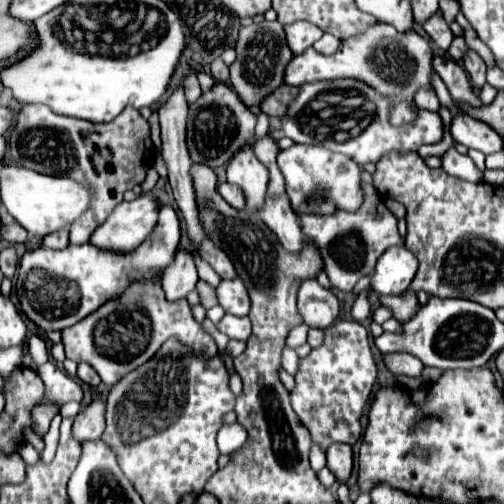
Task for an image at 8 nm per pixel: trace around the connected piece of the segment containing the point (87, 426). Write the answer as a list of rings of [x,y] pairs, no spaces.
[[[95,399],[91,405],[87,405],[73,423],[73,437],[83,441],[95,441],[105,431],[105,403]]]

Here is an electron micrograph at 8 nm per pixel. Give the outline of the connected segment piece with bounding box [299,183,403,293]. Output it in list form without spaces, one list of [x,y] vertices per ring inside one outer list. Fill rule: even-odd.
[[[361,183],[361,189],[363,189],[363,203],[353,213],[337,209],[333,215],[303,213],[299,217],[303,235],[307,239],[311,239],[321,253],[325,273],[327,273],[331,285],[343,293],[351,293],[355,283],[361,277],[371,275],[375,271],[377,259],[389,247],[403,243],[403,237],[399,235],[399,229],[397,229],[397,217],[385,207],[385,203],[379,197],[379,193],[375,191],[375,187],[369,183]]]

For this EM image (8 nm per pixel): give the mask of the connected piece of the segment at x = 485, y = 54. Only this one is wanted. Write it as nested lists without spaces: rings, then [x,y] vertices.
[[[459,11],[459,15],[455,17],[455,21],[463,28],[467,45],[480,55],[488,67],[495,66],[495,59],[490,49],[478,38],[476,32],[471,25],[469,25],[469,21],[465,19],[465,15],[463,15],[461,11]]]

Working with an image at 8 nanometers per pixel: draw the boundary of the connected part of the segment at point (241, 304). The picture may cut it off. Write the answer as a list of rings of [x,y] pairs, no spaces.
[[[241,279],[233,281],[221,281],[215,287],[217,293],[217,303],[231,315],[245,317],[249,313],[249,295]]]

